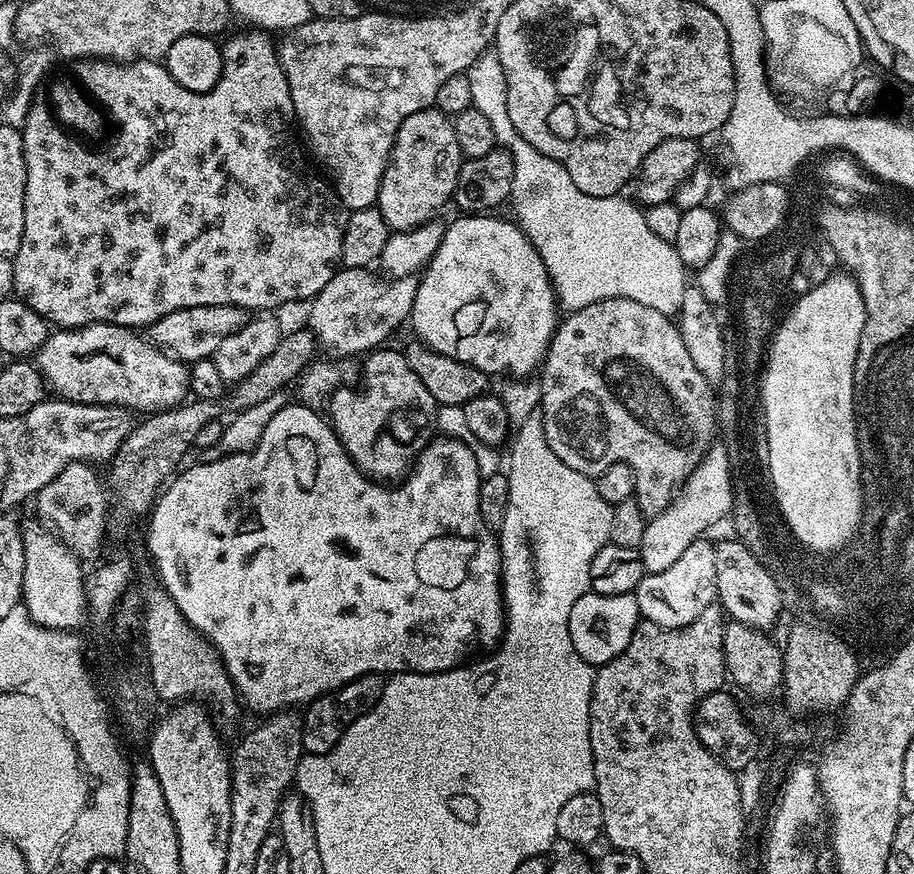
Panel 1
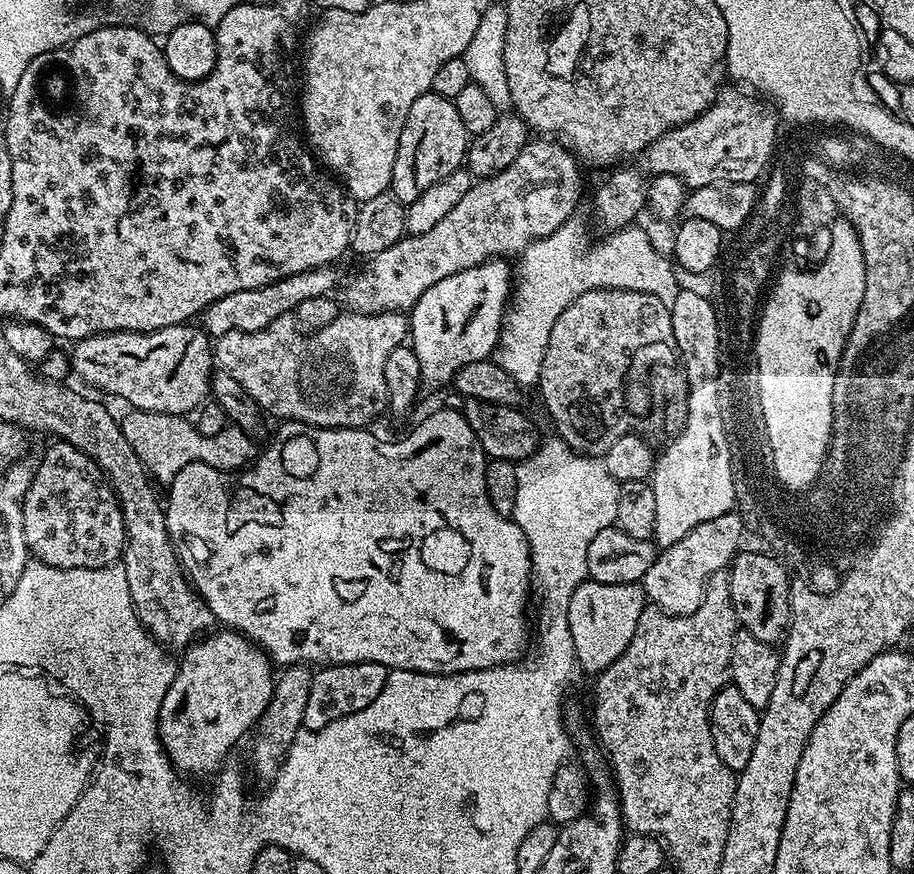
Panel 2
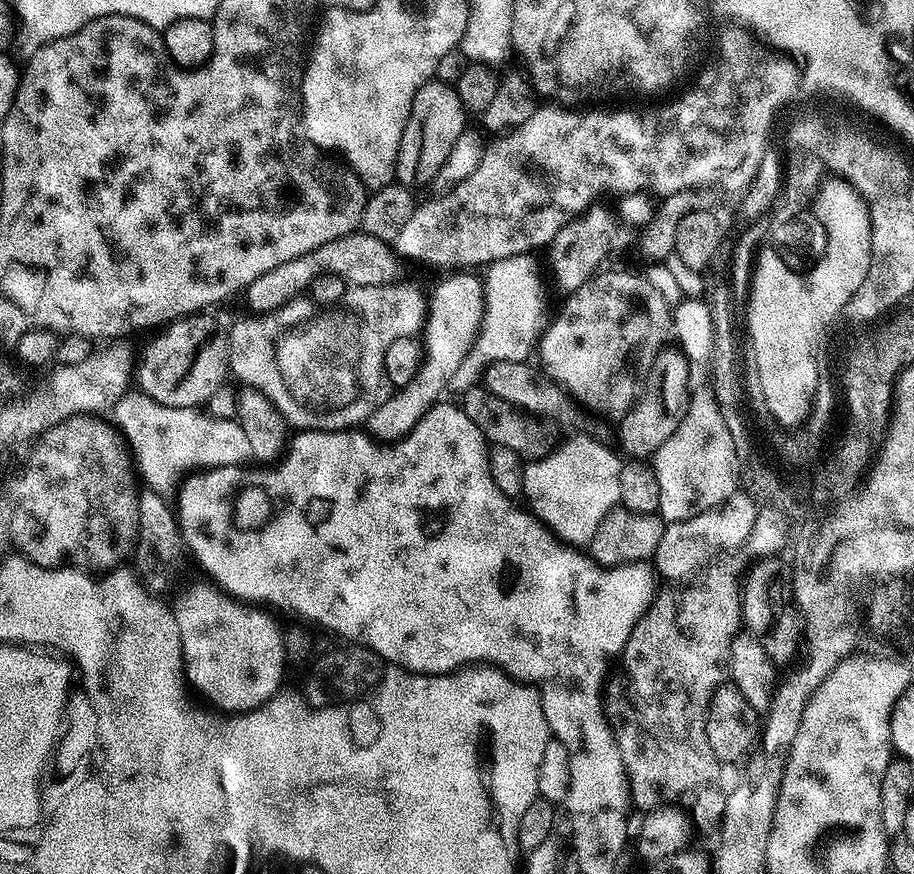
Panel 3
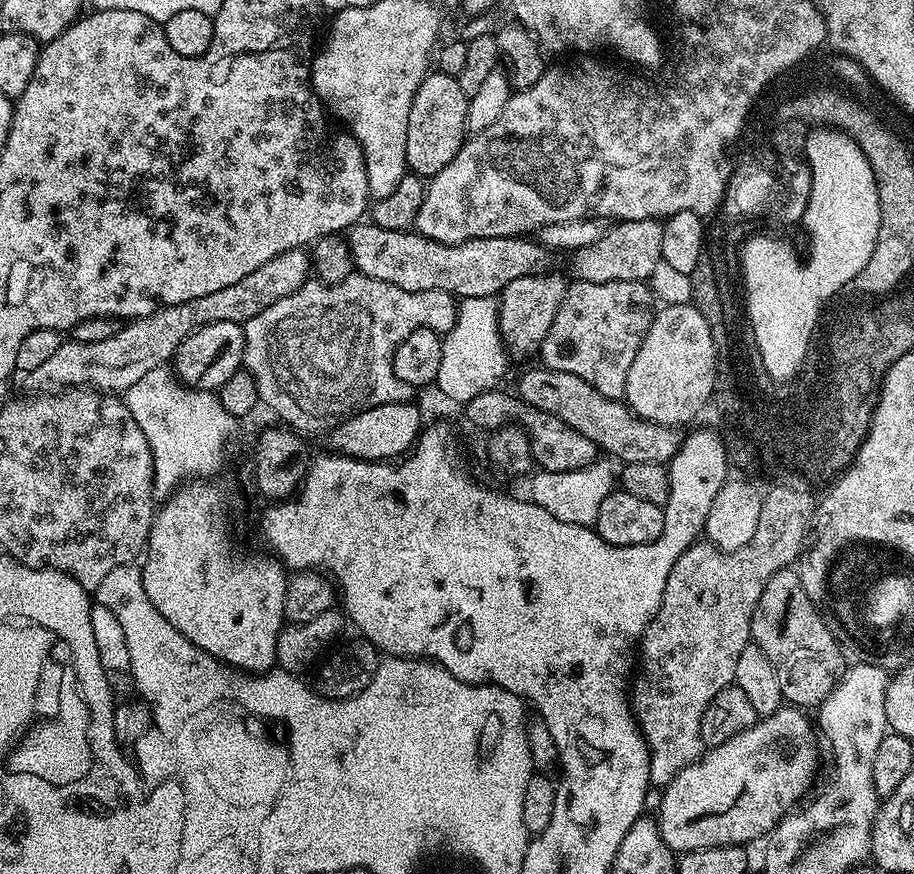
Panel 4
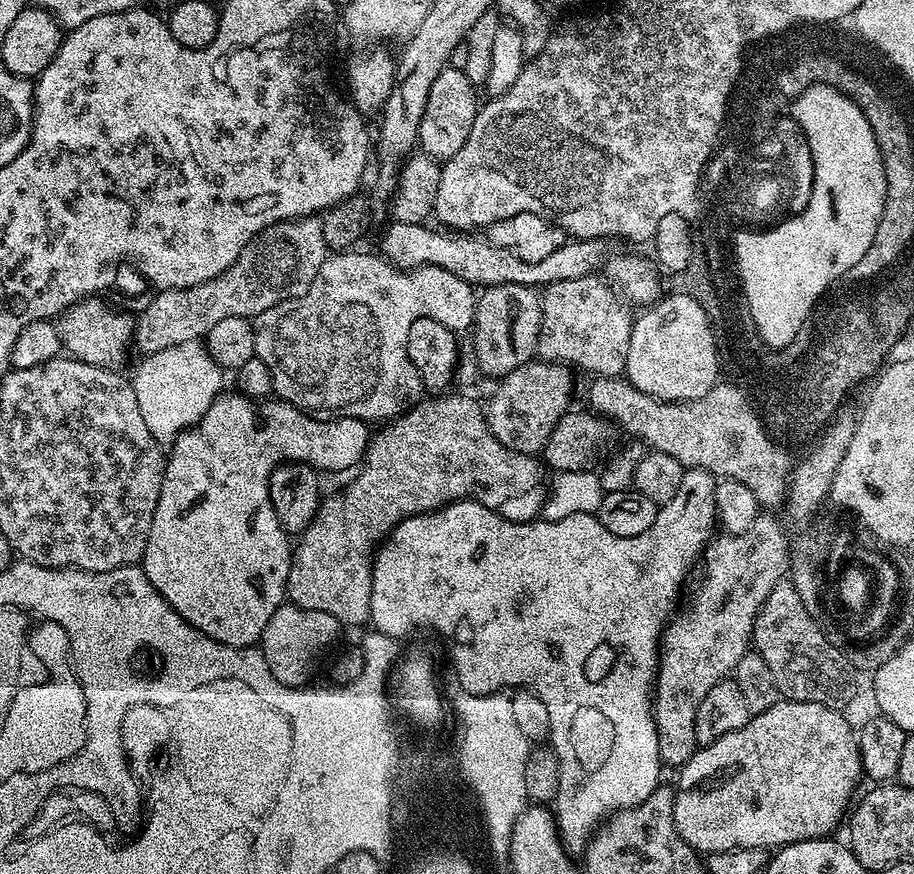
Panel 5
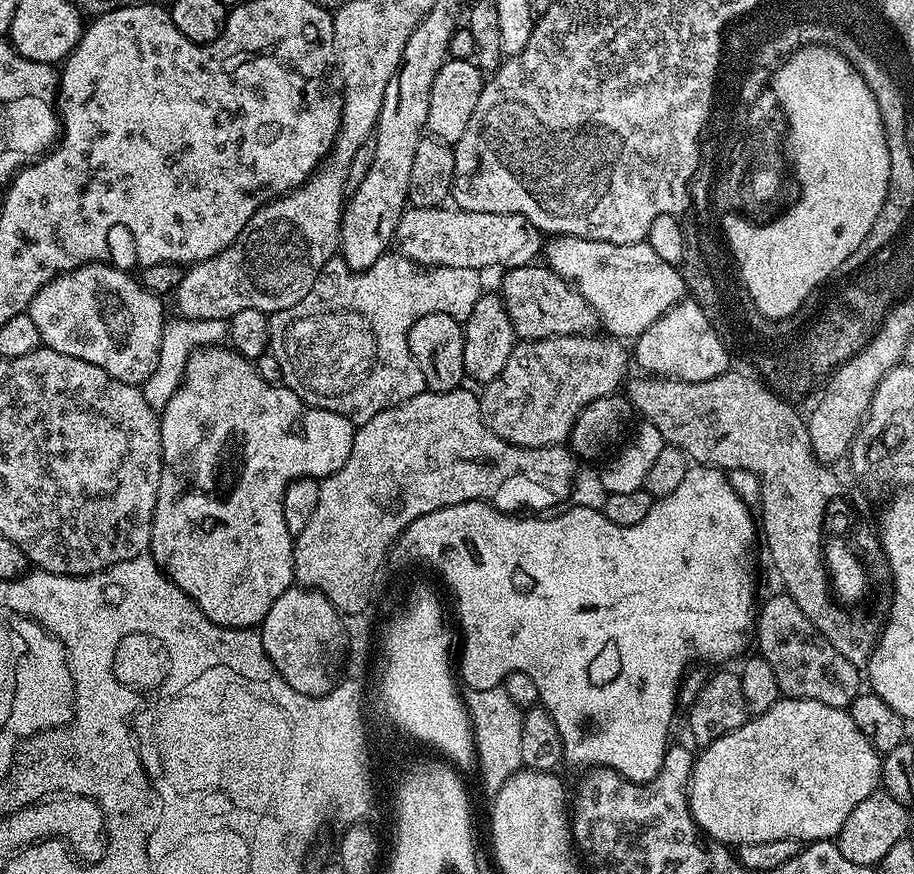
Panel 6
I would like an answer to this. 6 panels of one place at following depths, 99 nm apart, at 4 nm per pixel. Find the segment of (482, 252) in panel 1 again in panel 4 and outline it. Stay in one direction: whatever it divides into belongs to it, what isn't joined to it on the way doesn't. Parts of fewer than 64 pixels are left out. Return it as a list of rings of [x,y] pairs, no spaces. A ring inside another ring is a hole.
[[[409,402],[374,406],[370,410],[359,412],[358,415],[348,420],[341,420],[330,432],[331,451],[340,456],[353,456],[359,460],[377,462],[392,462],[403,457],[415,445],[422,431],[420,412],[414,405],[415,403]]]

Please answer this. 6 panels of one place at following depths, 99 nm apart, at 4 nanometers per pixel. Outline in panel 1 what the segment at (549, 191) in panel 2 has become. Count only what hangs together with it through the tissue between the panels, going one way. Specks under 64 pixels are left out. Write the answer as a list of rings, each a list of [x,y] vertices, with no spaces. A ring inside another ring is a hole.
[[[341,267],[322,286],[322,290],[313,296],[310,301],[312,309],[308,312],[307,327],[316,335],[319,347],[321,349],[329,348],[329,353],[335,354],[340,358],[348,358],[354,352],[367,354],[383,345],[384,340],[400,323],[407,321],[412,314],[414,298],[416,297],[416,285],[418,283],[416,276],[398,276],[395,278],[383,278],[379,280],[375,276],[375,271],[366,268],[346,268]]]

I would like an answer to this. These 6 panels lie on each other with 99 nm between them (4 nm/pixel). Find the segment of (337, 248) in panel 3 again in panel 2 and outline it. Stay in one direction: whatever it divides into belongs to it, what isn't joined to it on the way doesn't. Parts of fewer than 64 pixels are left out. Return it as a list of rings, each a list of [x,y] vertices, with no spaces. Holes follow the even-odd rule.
[[[325,266],[322,268],[311,268],[305,272],[299,272],[293,276],[287,276],[281,280],[270,282],[261,288],[254,290],[238,290],[234,294],[226,294],[226,298],[218,298],[209,308],[202,313],[202,327],[209,337],[218,338],[222,334],[231,332],[257,332],[270,322],[283,321],[284,315],[295,313],[296,308],[306,298],[318,298],[329,295],[336,284],[336,268]]]

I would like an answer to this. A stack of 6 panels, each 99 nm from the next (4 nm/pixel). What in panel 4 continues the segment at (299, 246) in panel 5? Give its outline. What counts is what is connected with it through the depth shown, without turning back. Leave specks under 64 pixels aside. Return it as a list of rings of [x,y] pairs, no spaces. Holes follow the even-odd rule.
[[[303,249],[283,252],[270,262],[263,263],[253,274],[246,274],[245,278],[233,286],[228,286],[226,290],[214,291],[203,298],[159,308],[149,316],[138,316],[120,326],[113,336],[105,334],[102,342],[65,339],[43,366],[37,366],[35,370],[26,373],[23,377],[24,384],[36,394],[60,390],[65,386],[123,394],[130,386],[134,386],[134,382],[150,374],[150,370],[165,367],[175,357],[178,346],[194,330],[212,322],[234,322],[241,325],[274,302],[296,293],[309,274],[310,258]]]

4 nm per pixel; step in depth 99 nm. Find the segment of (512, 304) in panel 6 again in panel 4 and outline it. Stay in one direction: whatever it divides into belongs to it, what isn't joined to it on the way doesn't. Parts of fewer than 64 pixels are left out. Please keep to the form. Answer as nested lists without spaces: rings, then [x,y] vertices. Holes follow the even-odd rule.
[[[643,280],[569,283],[558,314],[554,314],[554,322],[540,344],[538,356],[544,359],[543,367],[578,374],[606,398],[621,399],[630,362],[634,362],[634,354],[638,354],[638,346],[642,346],[642,338],[646,338],[646,330],[652,325],[652,304],[652,289]]]

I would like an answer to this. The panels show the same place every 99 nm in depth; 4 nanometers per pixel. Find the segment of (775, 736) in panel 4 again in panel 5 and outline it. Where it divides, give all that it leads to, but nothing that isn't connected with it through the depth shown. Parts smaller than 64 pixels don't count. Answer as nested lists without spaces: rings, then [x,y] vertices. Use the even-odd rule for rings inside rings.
[[[782,698],[777,704],[770,706],[770,710],[755,713],[752,719],[746,722],[746,726],[742,726],[730,734],[722,734],[722,738],[697,747],[696,753],[679,769],[680,781],[674,784],[676,793],[674,798],[674,822],[678,834],[682,834],[682,838],[691,848],[696,849],[701,854],[707,854],[709,852],[721,852],[722,850],[734,850],[735,848],[779,850],[785,844],[793,844],[799,840],[819,840],[835,833],[832,831],[839,826],[840,819],[842,819],[842,824],[854,797],[857,795],[856,783],[862,780],[860,741],[854,728],[848,725],[848,720],[844,715],[843,711],[827,708],[818,702],[794,702]]]

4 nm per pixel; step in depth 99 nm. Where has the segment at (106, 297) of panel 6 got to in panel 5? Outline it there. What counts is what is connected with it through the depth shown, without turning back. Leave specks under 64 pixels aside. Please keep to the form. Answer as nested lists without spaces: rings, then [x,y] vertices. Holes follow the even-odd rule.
[[[94,295],[65,308],[58,317],[58,329],[63,351],[71,359],[112,370],[123,362],[124,351],[133,347],[136,321],[133,313],[116,313],[104,298]]]

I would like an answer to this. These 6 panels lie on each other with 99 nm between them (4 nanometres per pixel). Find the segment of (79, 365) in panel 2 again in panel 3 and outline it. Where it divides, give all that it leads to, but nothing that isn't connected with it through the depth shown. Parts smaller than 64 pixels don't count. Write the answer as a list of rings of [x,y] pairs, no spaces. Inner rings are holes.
[[[193,314],[172,321],[138,362],[138,388],[154,402],[175,408],[207,405],[214,390],[225,387],[229,379],[228,334],[212,314]]]

